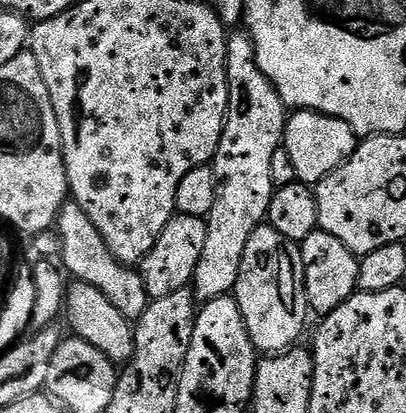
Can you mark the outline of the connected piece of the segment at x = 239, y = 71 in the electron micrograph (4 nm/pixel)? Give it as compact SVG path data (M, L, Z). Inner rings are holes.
M236 31L228 37L226 58L230 86L228 117L216 156L211 162L216 174L216 201L214 210L210 210L206 217L206 247L202 250L202 258L198 258L198 270L194 270L190 285L200 302L229 295L235 289L242 270L242 258L246 254L246 242L250 242L250 234L267 221L274 191L270 166L274 154L278 154L284 143L286 109L282 98L259 68L255 43L248 32Z

